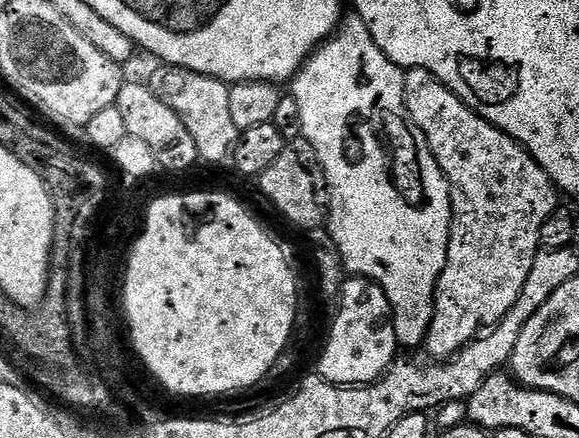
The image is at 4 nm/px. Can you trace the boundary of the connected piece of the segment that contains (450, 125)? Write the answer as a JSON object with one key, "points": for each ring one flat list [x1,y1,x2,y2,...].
{"points":[[407,69,405,74,406,114,424,135,436,163,446,176,450,184,450,205,454,209,448,259,438,280,432,323,424,342,424,349,434,356,431,358,449,359,487,327,503,321,508,311,512,311,516,299,520,299,524,283,528,283,528,275,532,275,532,263,536,263,536,255,540,251,540,231,560,207,560,190,520,142,513,141,504,131,469,109,440,79,423,69]]}

